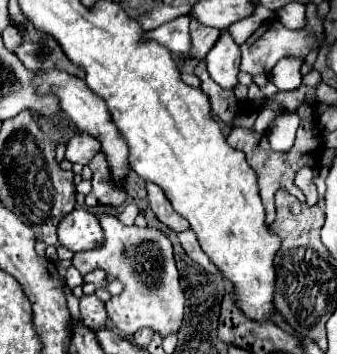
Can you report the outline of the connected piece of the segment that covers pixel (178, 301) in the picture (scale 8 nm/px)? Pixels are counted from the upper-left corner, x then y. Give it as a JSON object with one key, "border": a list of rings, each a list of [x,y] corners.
{"border":[[[99,214],[99,224],[105,234],[103,244],[93,250],[73,254],[71,264],[81,274],[101,268],[123,284],[123,292],[105,302],[111,322],[127,336],[135,334],[139,328],[151,328],[163,336],[177,332],[185,314],[185,296],[179,284],[179,272],[175,268],[169,238],[153,226],[125,226],[113,214]]]}

